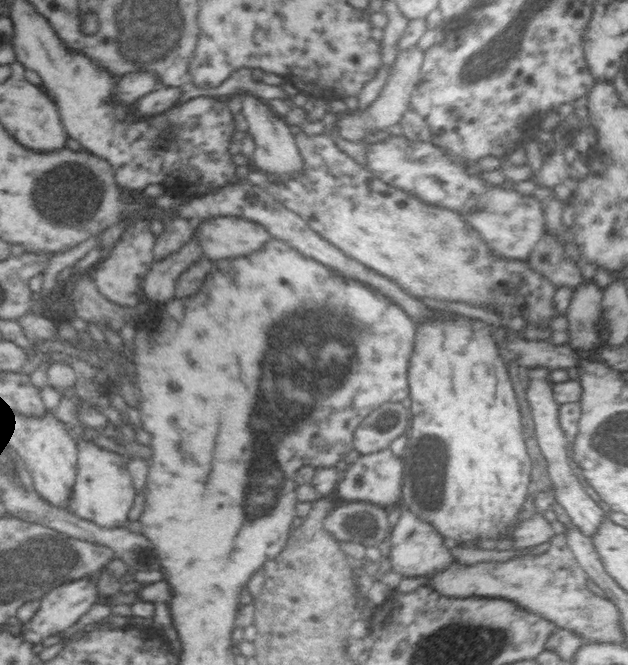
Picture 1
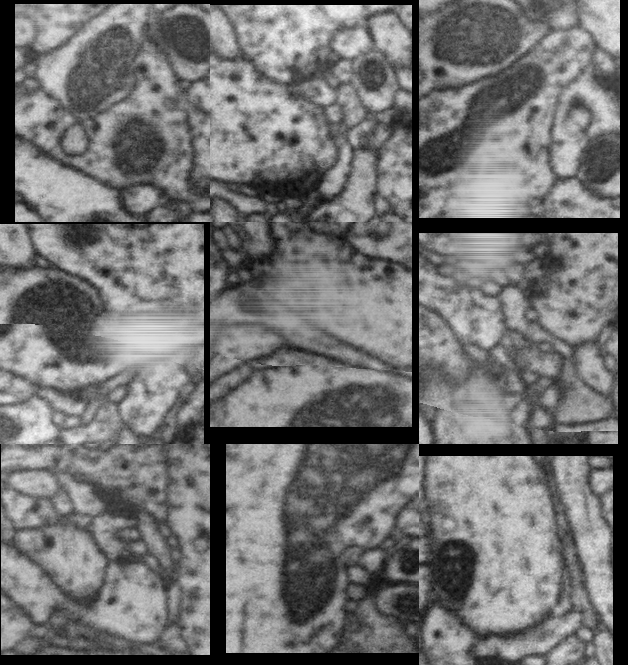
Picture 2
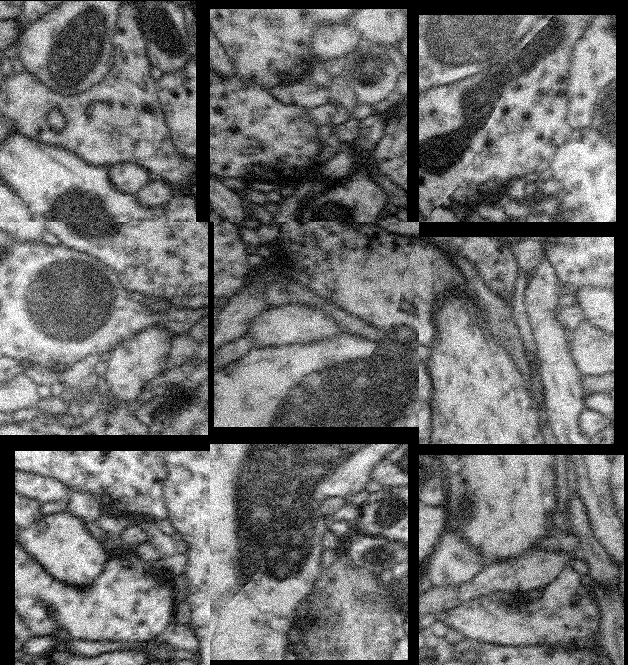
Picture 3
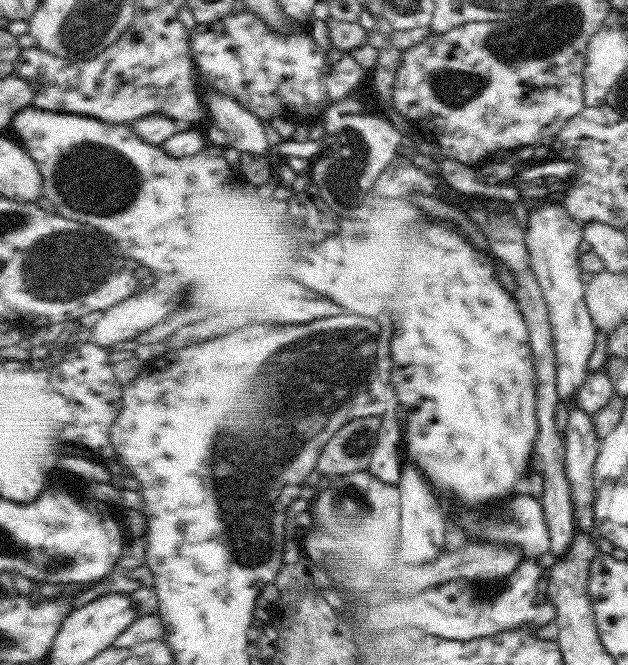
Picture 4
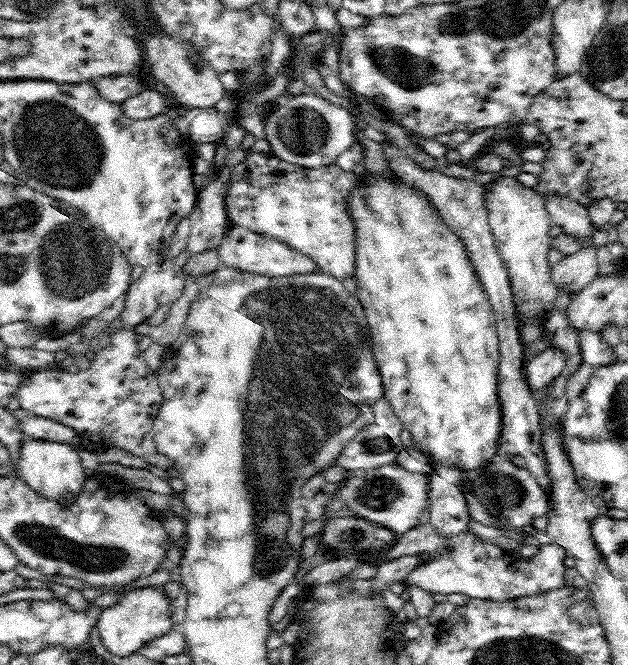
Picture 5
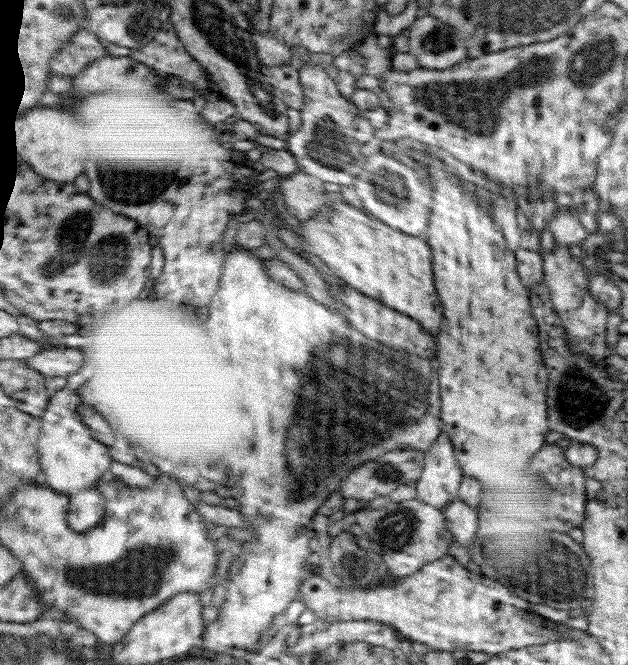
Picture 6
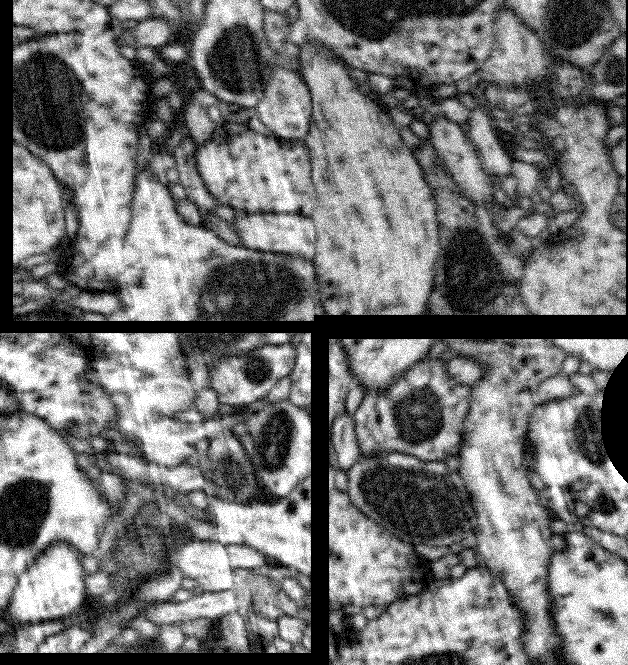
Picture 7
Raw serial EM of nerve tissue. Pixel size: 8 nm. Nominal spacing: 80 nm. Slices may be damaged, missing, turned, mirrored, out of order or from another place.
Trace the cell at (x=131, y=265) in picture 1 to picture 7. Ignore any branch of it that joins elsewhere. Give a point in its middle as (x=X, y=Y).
(x=67, y=97)

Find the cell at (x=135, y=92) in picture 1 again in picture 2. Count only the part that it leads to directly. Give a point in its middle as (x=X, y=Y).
(x=136, y=199)

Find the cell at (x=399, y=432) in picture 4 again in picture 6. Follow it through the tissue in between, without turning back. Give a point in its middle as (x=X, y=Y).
(x=440, y=483)

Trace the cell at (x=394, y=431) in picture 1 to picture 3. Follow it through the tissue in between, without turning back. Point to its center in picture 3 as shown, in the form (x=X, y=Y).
(x=400, y=467)

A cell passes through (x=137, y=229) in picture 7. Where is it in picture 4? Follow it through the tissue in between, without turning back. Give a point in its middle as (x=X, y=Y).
(x=299, y=387)

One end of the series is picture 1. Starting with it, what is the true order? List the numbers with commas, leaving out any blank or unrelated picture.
1, 2, 3, 4, 5, 6, 7

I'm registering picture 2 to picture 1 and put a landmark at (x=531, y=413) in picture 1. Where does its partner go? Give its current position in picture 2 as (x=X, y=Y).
(x=567, y=509)

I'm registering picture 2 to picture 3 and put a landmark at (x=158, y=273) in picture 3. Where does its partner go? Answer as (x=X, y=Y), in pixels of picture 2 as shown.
(x=141, y=292)

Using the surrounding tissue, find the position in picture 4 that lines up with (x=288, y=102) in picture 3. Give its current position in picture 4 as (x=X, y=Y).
(x=326, y=17)

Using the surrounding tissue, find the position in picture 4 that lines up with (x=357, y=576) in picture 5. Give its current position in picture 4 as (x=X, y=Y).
(x=329, y=604)

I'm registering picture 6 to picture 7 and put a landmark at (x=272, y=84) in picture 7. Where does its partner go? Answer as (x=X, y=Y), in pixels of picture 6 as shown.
(x=372, y=170)

